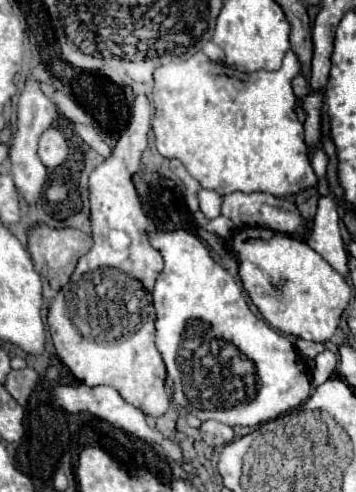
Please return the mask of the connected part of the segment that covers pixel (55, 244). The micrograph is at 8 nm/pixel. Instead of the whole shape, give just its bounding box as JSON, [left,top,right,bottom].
[27,224,91,300]

